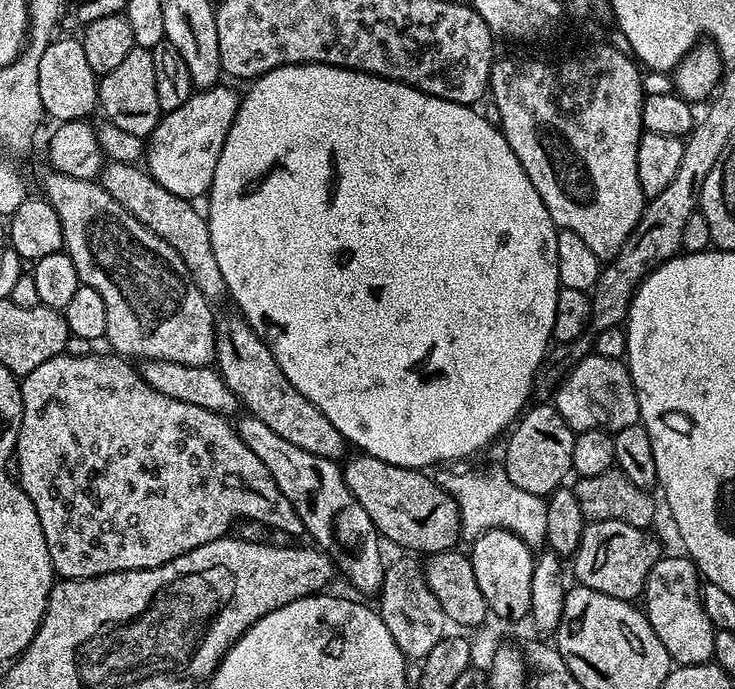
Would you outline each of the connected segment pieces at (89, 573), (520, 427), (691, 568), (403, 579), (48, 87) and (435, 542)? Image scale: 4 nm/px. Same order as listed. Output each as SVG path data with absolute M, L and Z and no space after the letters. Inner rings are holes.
M61 354L50 358L50 362L42 362L38 370L30 370L30 374L20 380L22 426L16 439L14 472L26 498L30 498L30 502L34 502L34 510L38 510L38 522L42 522L42 534L46 534L46 550L50 550L52 571L57 577L85 580L111 572L157 568L198 546L206 546L206 542L225 539L233 531L234 522L253 520L286 530L297 538L305 535L294 506L286 502L286 494L282 494L274 478L270 478L270 470L266 470L266 466L258 462L254 450L250 450L250 446L242 442L235 427L225 417L219 416L217 412L202 410L202 406L190 406L190 402L178 402L178 398L166 398L166 394L160 394L158 390L154 390L154 386L141 378L140 369L135 363L119 354L107 355L72 357Z
M551 403L534 404L515 421L514 427L507 433L508 445L504 448L502 467L519 489L547 498L555 488L567 481L564 479L572 472L576 433Z
M661 555L658 562L650 570L650 574L644 583L642 593L642 611L647 616L650 626L654 626L654 634L658 634L658 639L662 641L662 646L666 646L666 654L670 654L673 665L682 664L707 664L712 660L714 654L714 638L716 637L716 628L706 618L706 610L700 601L700 590L702 587L702 577L696 571L695 564L688 559L687 555L680 556Z
M406 554L385 567L383 586L378 593L378 611L405 657L422 660L442 640L448 627L448 619L438 603L438 598L425 580L423 565L417 557Z
M53 39L51 44L42 50L42 62L38 62L38 95L42 98L42 106L47 115L53 116L53 121L88 120L91 112L98 108L98 77L94 70L90 70L90 62L86 62L86 50L82 50L80 40Z
M356 454L353 460L347 460L342 464L346 486L350 486L350 494L358 498L362 510L370 514L370 522L374 522L376 531L387 543L389 540L412 554L447 552L457 547L456 540L461 539L459 508L451 494L440 489L427 471L394 466L390 462L382 462L382 458L374 458L367 454Z

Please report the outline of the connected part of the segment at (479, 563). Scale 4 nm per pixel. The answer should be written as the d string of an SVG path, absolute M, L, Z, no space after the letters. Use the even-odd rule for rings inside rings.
M490 529L471 541L470 559L478 590L486 598L489 613L500 620L525 619L531 610L530 586L536 561L534 552L519 536L506 529Z

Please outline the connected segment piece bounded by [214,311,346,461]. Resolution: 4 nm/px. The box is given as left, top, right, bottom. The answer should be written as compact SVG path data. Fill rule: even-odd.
M232 312L216 316L214 367L226 386L230 386L230 390L236 395L243 411L266 422L266 426L274 430L274 434L286 438L286 442L291 442L293 446L310 450L310 454L318 454L318 458L339 461L345 455L344 435L334 426L334 422L330 422L330 418L326 418L326 414L322 414L322 410L318 410L318 406L314 406L302 394L298 394L298 390L294 390L290 378L282 374L274 354L261 342L259 334L248 325L243 316Z

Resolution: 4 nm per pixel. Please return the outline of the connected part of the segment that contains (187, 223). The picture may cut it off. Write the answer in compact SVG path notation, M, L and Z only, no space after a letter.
M109 161L101 169L98 183L127 212L138 218L144 226L168 245L174 246L179 257L186 263L187 272L198 286L198 290L201 290L210 302L217 302L216 300L227 295L228 287L222 276L222 270L215 261L213 247L210 245L207 217L201 211L199 213L191 201L171 194L164 186L160 186L143 167L135 164Z

